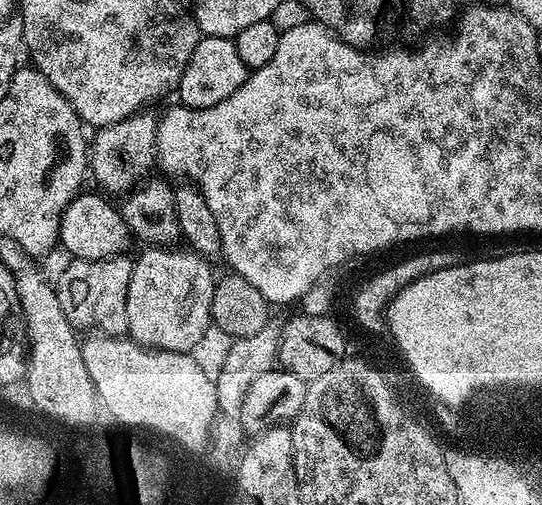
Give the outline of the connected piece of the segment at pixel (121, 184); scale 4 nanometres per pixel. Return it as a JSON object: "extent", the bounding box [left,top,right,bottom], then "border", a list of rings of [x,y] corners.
{"extent":[89,110,157,194],"border":[[[144,110],[136,112],[134,116],[125,118],[121,122],[113,122],[109,126],[98,129],[89,140],[89,172],[103,189],[108,193],[123,192],[122,194],[130,193],[132,190],[140,187],[148,179],[149,173],[147,171],[152,167],[156,167],[157,161],[155,159],[155,125],[157,123],[156,117],[150,116],[150,111]]]}

